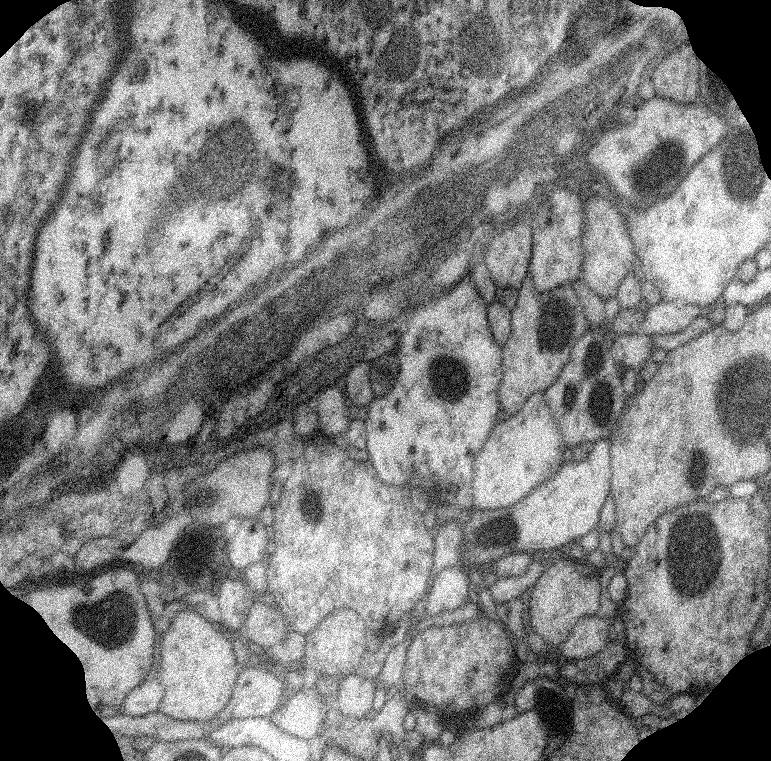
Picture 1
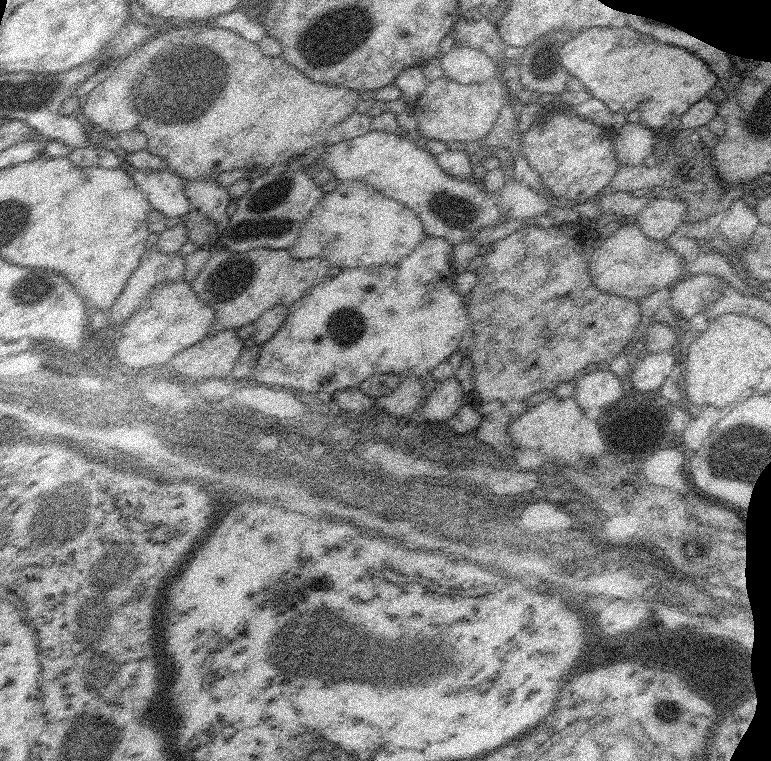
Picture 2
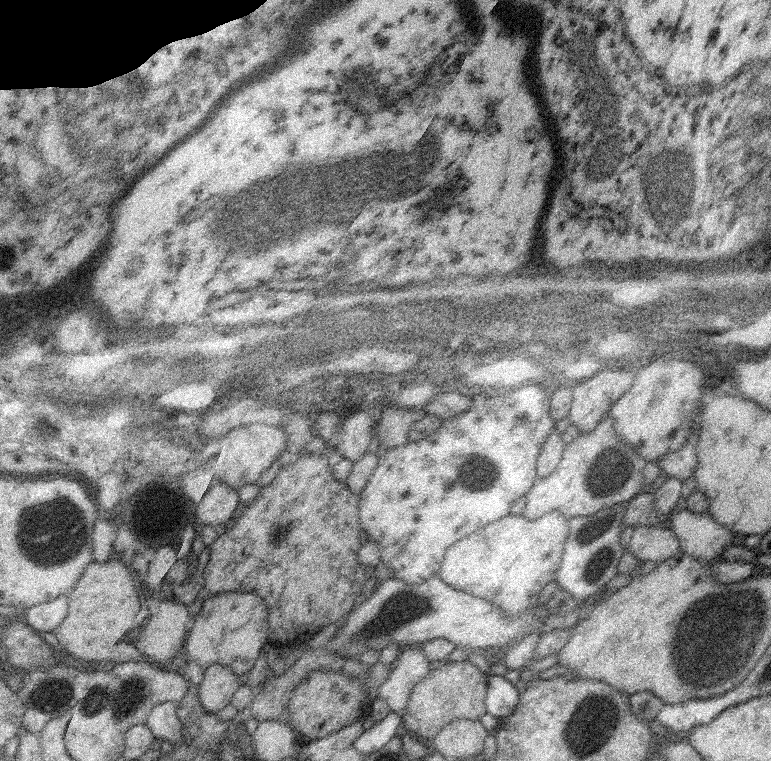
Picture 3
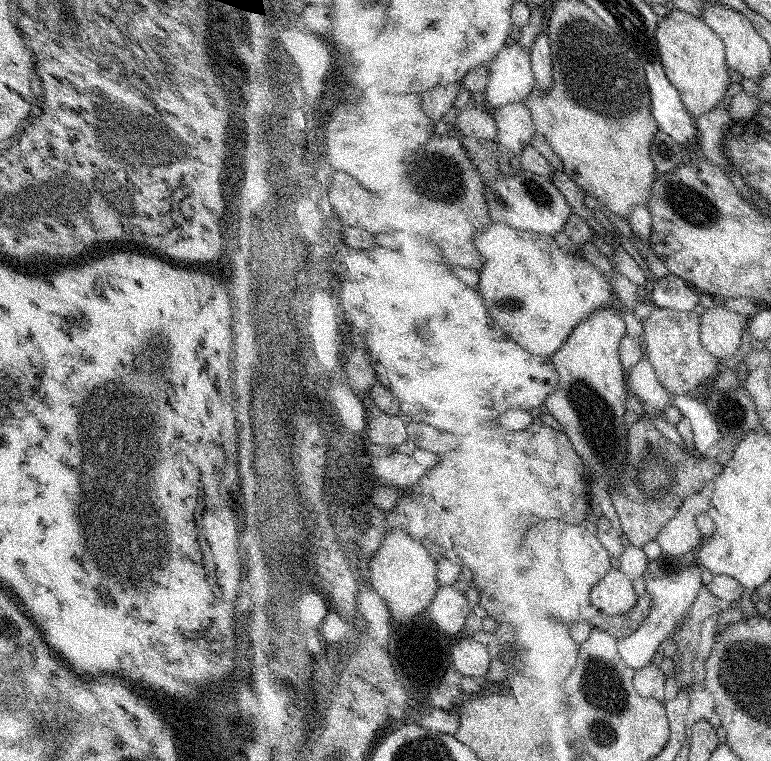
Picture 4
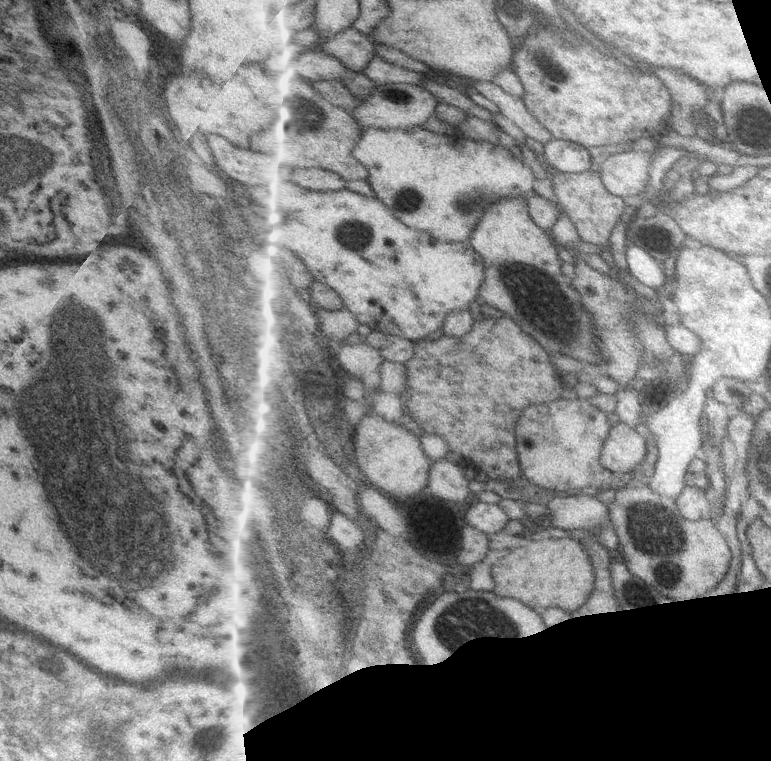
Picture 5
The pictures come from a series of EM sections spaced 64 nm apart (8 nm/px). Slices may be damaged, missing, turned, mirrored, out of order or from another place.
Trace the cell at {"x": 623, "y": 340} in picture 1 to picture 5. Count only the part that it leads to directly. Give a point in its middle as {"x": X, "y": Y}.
{"x": 356, "y": 50}

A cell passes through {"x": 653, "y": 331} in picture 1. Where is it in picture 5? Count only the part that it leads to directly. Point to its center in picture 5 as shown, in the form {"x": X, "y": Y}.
{"x": 337, "y": 8}

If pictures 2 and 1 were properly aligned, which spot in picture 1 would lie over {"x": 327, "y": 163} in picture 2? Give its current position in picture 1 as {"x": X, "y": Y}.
{"x": 595, "y": 466}

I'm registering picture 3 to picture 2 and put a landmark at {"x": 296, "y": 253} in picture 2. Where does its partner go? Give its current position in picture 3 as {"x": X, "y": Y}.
{"x": 551, "y": 520}

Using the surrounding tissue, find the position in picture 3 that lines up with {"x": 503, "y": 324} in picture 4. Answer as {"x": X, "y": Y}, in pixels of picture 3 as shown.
{"x": 474, "y": 533}

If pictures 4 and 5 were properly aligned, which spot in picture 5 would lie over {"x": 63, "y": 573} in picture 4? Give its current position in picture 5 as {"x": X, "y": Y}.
{"x": 82, "y": 585}

